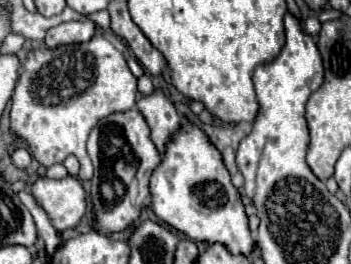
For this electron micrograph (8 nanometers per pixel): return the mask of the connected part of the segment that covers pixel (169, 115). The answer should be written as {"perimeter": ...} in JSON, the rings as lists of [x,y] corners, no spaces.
{"perimeter":[[[155,90],[151,96],[141,96],[137,100],[137,110],[145,116],[145,122],[149,124],[153,136],[153,144],[157,144],[157,150],[163,154],[165,144],[181,130],[181,116],[167,100],[167,96],[159,90]]]}

